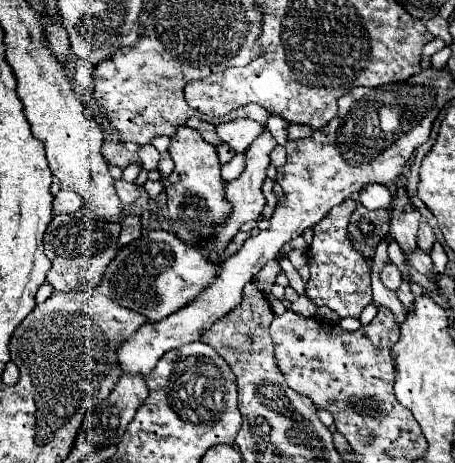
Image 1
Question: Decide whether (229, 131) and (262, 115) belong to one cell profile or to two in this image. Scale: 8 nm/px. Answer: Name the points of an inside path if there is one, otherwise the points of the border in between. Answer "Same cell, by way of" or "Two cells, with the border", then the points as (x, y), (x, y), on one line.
Two cells, with the border (230, 120), (237, 120), (238, 118), (251, 118), (252, 120), (255, 120), (256, 122), (265, 125)

